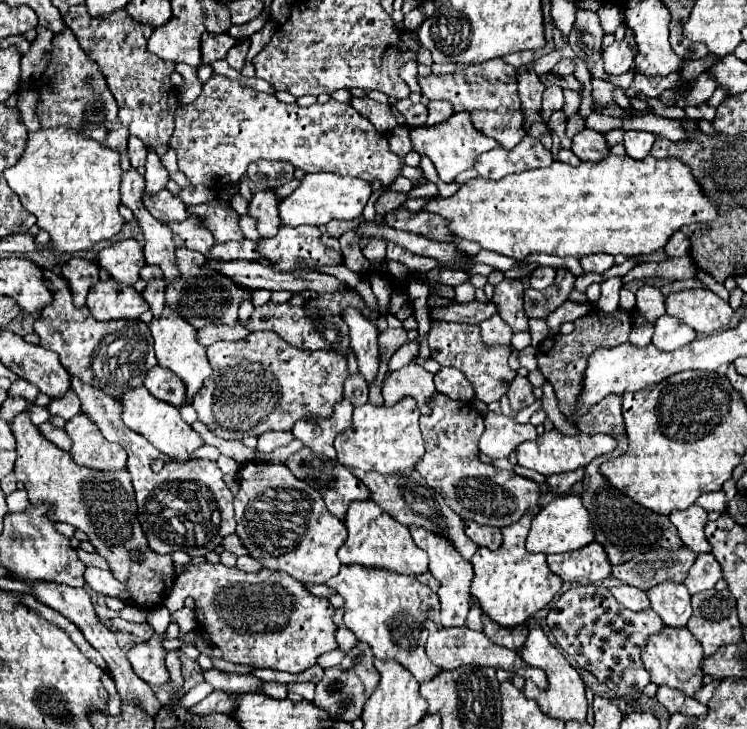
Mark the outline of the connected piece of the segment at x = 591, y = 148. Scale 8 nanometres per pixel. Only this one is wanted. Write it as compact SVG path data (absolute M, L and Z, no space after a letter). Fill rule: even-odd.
M585 128L573 138L571 150L583 160L583 162L601 162L609 156L609 144L601 132Z

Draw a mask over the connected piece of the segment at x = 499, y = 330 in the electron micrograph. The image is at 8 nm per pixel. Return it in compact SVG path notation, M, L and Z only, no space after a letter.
M497 316L497 320L481 322L481 338L485 346L511 346L511 328Z

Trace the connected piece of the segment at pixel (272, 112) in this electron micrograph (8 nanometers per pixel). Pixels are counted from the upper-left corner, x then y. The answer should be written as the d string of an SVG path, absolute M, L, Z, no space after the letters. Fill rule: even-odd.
M211 76L211 80L207 84L203 84L203 92L199 94L199 98L187 106L179 106L177 112L175 112L175 132L169 140L169 146L177 152L177 162L179 162L179 170L191 180L191 184L201 184L201 186L209 186L211 190L219 190L219 188L225 188L225 184L235 184L239 182L243 176L245 176L245 170L251 162L255 160L285 160L285 162L291 162L295 168L301 168L303 172L333 172L333 174L339 174L339 176L353 176L353 178L361 178L365 182L375 182L375 180L381 180L383 186L389 186L393 180L397 180L401 176L401 168L405 166L403 158L399 158L397 154L393 154L389 150L389 142L387 142L387 134L379 132L371 122L367 122L365 116L361 116L351 104L343 104L343 102L337 102L337 100L329 100L327 104L313 104L309 108L301 108L299 104L283 104L279 102L273 94L263 94L263 92L255 92L253 88L245 88L241 86L239 82L235 80L229 80L229 78L223 78L223 76Z

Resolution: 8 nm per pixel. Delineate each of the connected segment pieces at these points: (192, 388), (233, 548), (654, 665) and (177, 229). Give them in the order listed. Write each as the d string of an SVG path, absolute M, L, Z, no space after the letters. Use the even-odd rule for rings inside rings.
M167 308L163 310L163 314L159 318L151 320L149 330L151 330L153 342L155 342L153 346L155 346L155 356L157 356L159 366L171 370L177 378L181 378L181 382L187 388L187 396L181 406L193 404L193 396L201 390L203 380L213 374L209 358L207 358L207 348L197 342L197 330L191 324L183 322L183 318L171 314L171 310L167 310Z
M229 534L229 536L225 536L223 538L223 548L225 550L229 550L229 552L233 552L235 556L241 556L241 554L247 554L247 548L241 544L241 540L235 536L235 534Z
M665 626L661 634L655 634L649 638L647 648L641 654L645 670L651 674L651 682L657 686L669 686L679 692L683 692L689 698L695 698L695 694L703 688L703 648L701 642L685 628L675 630Z
M189 216L185 222L171 224L173 234L177 234L183 240L183 246L189 250L197 250L201 254L209 254L211 244L214 244L211 230L201 222L197 216Z

